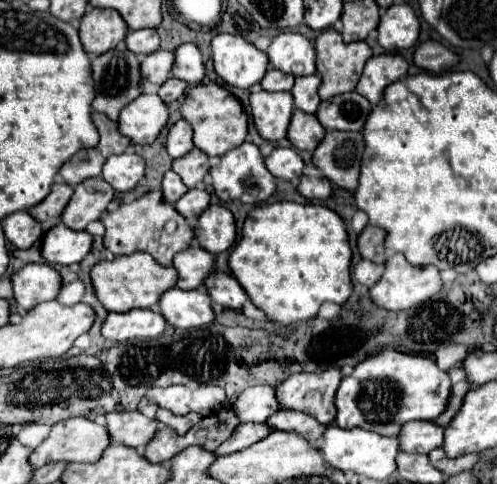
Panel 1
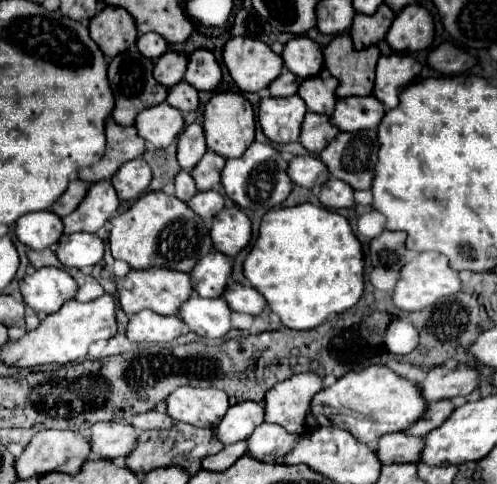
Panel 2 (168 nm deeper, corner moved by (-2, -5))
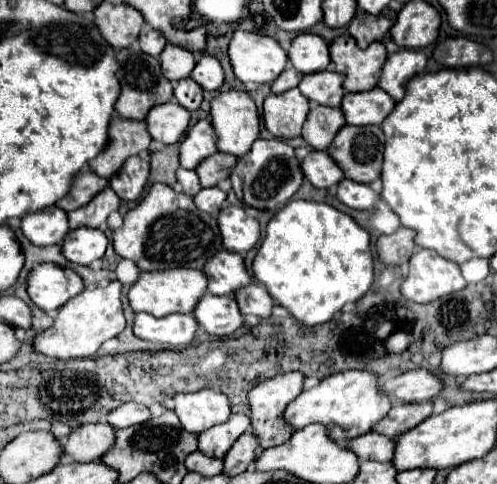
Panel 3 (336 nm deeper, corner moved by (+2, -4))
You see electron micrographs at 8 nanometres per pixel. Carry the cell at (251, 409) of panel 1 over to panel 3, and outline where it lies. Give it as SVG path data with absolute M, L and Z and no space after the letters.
M231 413L225 423L219 423L199 435L199 451L213 457L225 457L231 445L251 427L251 417L245 413Z

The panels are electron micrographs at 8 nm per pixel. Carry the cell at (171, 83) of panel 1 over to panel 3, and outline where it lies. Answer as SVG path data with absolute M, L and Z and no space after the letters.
M189 77L181 79L175 83L175 101L183 105L187 111L195 111L203 101L203 89Z

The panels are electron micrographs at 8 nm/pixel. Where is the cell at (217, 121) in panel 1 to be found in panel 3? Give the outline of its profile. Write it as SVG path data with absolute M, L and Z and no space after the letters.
M223 91L211 101L211 125L217 135L217 151L241 157L259 137L259 113L245 91Z

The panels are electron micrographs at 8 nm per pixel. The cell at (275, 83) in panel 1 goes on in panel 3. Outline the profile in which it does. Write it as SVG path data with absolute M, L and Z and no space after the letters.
M287 67L287 69L271 83L271 91L273 91L273 93L285 93L285 91L297 87L299 81L301 81L301 77L303 77L303 75L301 75L299 71L295 71L293 67Z

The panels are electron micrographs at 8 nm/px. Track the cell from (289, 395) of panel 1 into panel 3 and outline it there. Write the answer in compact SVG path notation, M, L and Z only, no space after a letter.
M301 371L281 373L279 377L267 379L267 381L259 383L255 389L251 389L251 393L249 393L249 401L251 401L251 423L253 423L253 431L261 439L261 447L263 449L281 445L281 443L289 441L289 437L293 435L293 429L283 419L283 413L285 413L287 405L303 391L303 379L305 379L305 375Z

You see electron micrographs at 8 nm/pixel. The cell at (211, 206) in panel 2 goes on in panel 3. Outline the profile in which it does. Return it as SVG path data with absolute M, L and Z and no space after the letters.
M209 187L209 189L201 189L195 197L193 197L193 203L197 209L209 213L211 217L217 217L219 215L219 209L223 207L227 195L217 189L217 187Z

